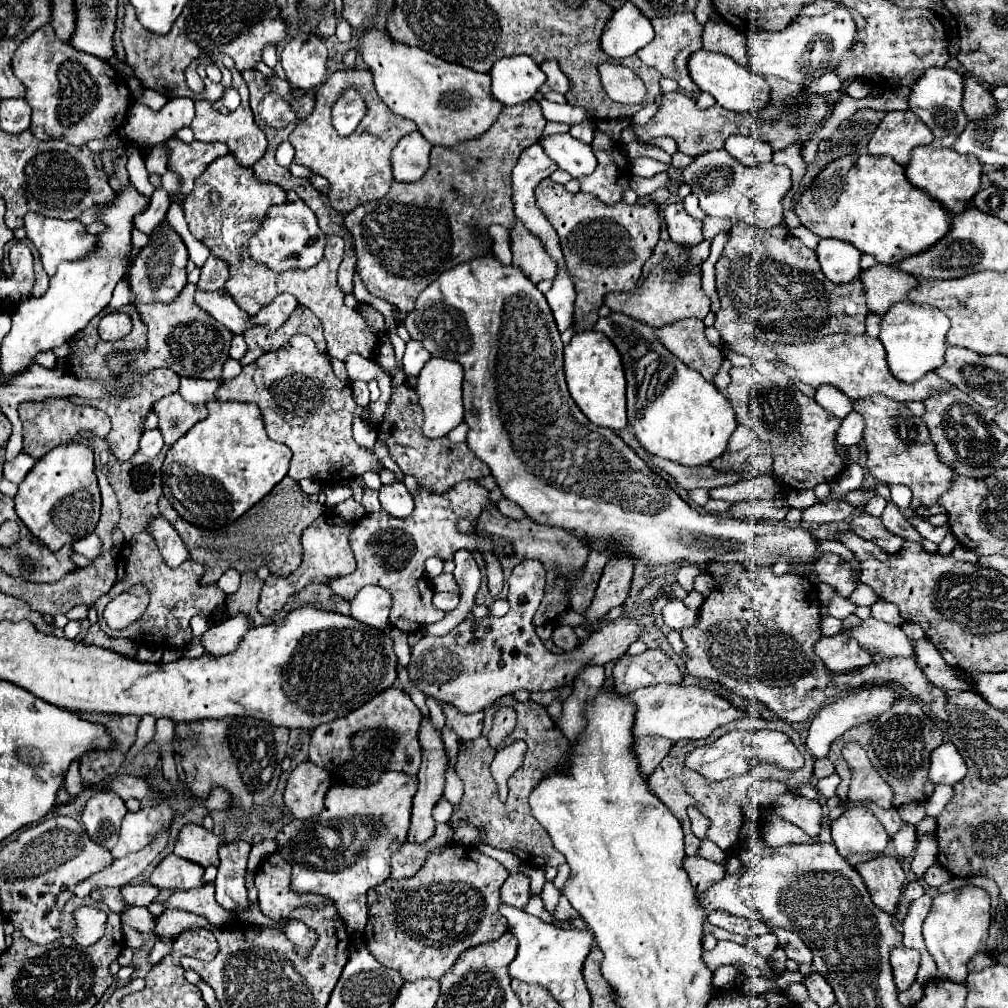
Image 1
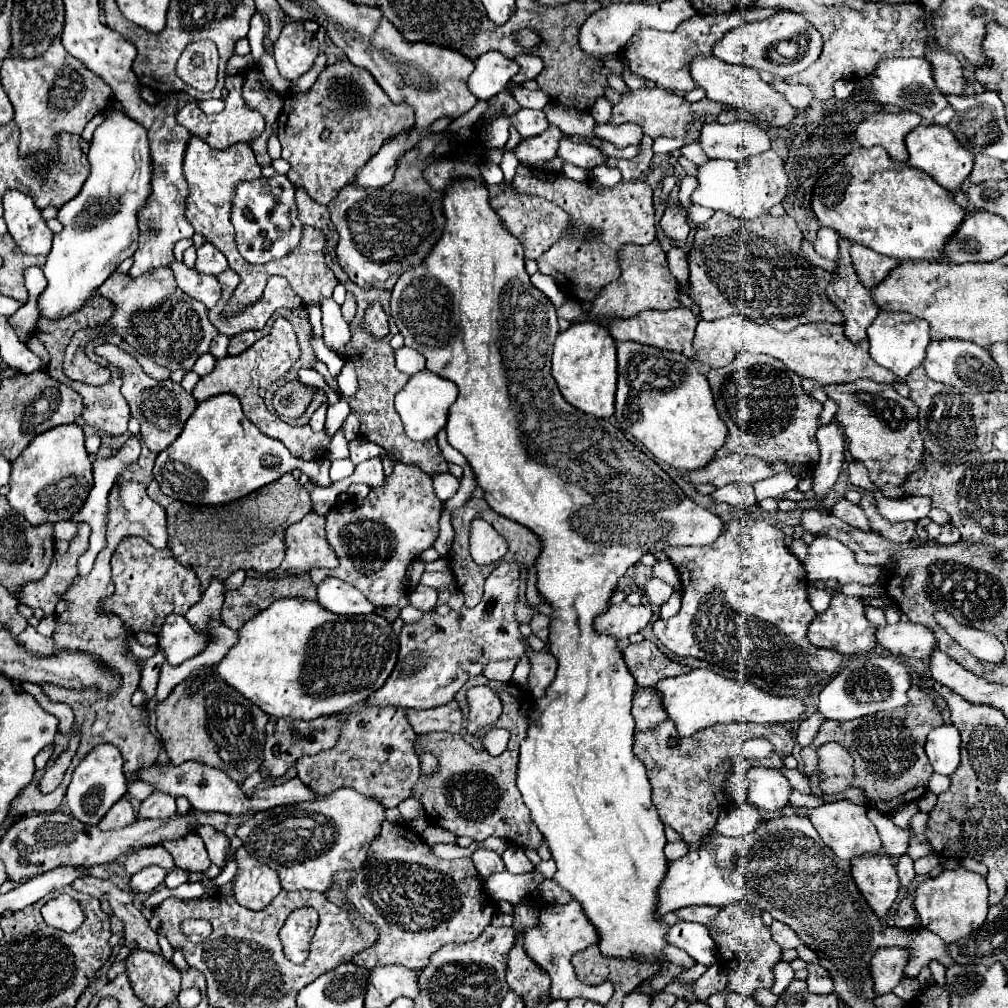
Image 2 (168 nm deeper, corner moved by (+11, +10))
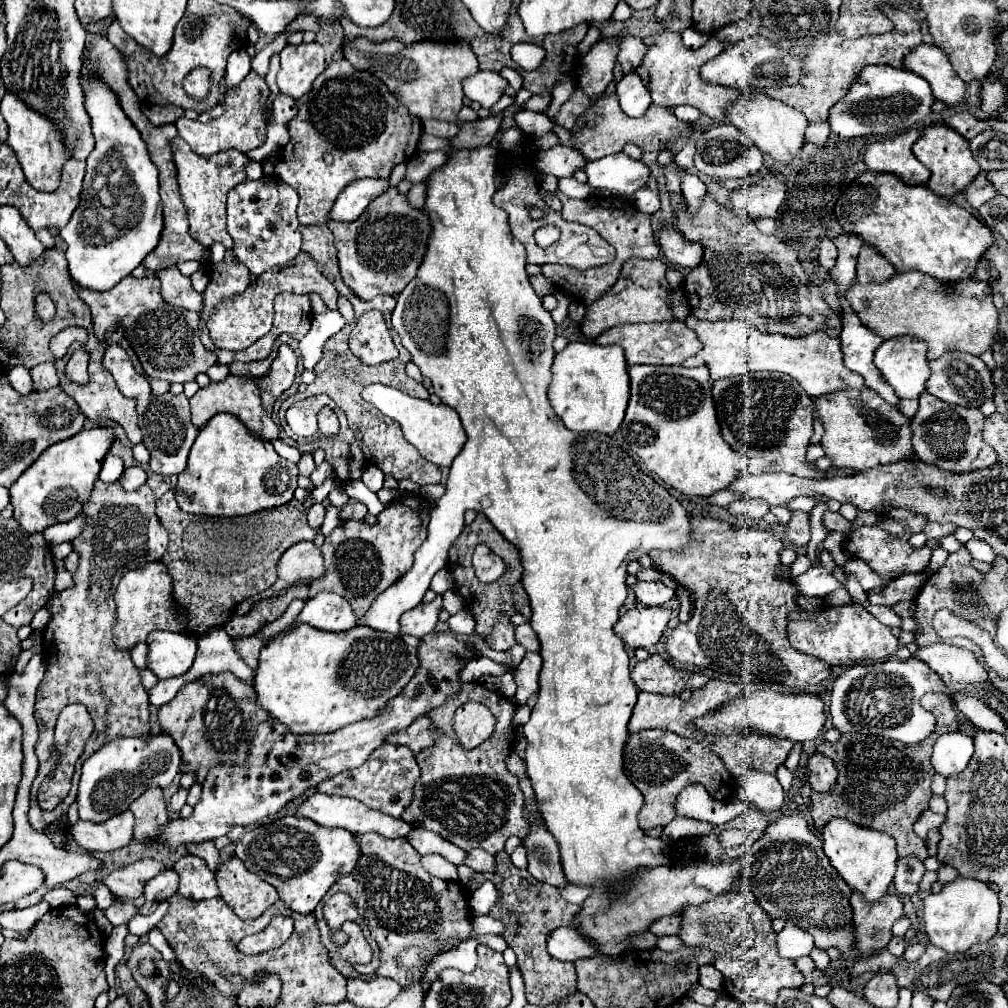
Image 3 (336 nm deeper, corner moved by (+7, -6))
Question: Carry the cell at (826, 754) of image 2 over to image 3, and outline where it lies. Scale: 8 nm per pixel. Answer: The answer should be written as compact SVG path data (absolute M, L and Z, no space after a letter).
M814 754L808 760L808 770L810 770L808 784L812 786L814 792L830 792L838 780L838 770L834 766L834 760L828 756Z

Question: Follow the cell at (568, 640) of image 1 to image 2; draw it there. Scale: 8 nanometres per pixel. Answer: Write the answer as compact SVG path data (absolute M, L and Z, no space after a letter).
M534 614L532 620L530 620L530 628L532 628L532 634L536 634L540 640L548 640L548 624L550 624L550 618L544 616L544 614Z

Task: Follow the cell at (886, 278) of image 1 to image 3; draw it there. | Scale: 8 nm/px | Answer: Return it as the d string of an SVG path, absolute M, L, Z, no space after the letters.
M862 246L858 256L858 282L860 284L882 284L896 274L894 266L880 256L874 248Z

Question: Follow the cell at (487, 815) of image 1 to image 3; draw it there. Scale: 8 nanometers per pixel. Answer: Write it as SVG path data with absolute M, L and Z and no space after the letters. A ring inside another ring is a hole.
M468 682L450 704L428 714L434 720L440 736L434 748L426 748L422 754L416 754L416 762L421 769L420 786L416 784L414 800L402 814L402 820L432 830L466 852L472 848L482 848L490 854L498 854L504 850L504 844L510 836L524 840L530 832L530 826L524 818L524 796L518 788L518 780L514 780L514 774L506 770L506 758L510 756L516 742L516 730L512 726L514 710L516 706L510 700L486 690L482 682ZM468 700L484 702L498 718L492 738L474 750L460 748L458 736L452 730L452 714Z

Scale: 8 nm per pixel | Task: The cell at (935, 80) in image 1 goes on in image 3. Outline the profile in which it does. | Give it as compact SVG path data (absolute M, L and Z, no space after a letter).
M866 66L858 80L852 84L850 92L838 104L834 104L834 108L830 108L828 120L832 132L842 140L872 134L882 136L886 132L896 134L930 118L934 114L934 102L936 98L932 96L930 84L918 74L890 66Z

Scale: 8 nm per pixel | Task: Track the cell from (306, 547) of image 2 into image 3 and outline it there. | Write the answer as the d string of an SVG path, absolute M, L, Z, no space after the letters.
M298 542L290 546L278 564L278 580L266 592L260 592L256 598L268 598L284 592L288 586L294 584L310 584L324 576L322 552L314 542Z

